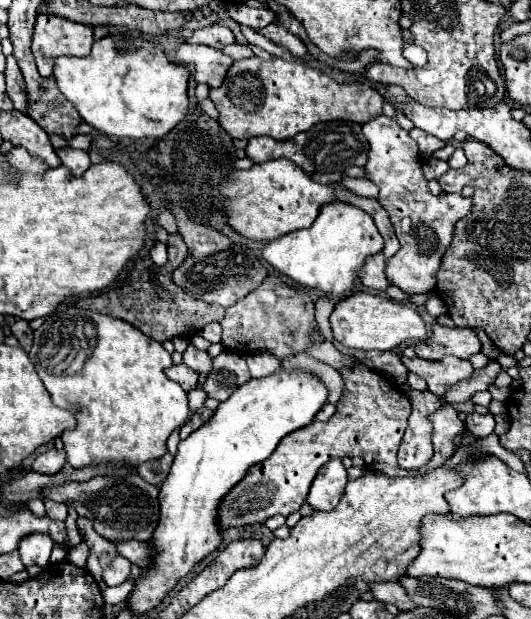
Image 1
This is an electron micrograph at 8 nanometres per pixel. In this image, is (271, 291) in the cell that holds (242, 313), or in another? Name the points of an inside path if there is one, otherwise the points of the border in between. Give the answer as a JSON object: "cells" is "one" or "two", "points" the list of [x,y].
{"cells":"one","points":[[254,296]]}

